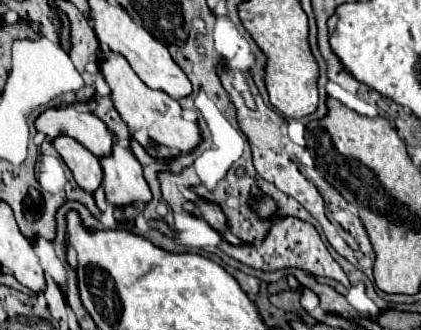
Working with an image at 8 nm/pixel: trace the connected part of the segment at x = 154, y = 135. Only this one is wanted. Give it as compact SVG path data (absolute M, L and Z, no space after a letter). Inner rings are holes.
M100 51L98 53L98 67L104 77L104 81L110 87L110 97L114 103L114 109L122 117L122 121L132 129L132 131L142 131L150 139L154 139L158 145L164 145L172 151L178 153L188 153L200 143L198 135L198 125L192 121L184 121L180 115L180 105L176 99L166 95L164 91L150 89L128 65L124 55L114 53L114 51Z

